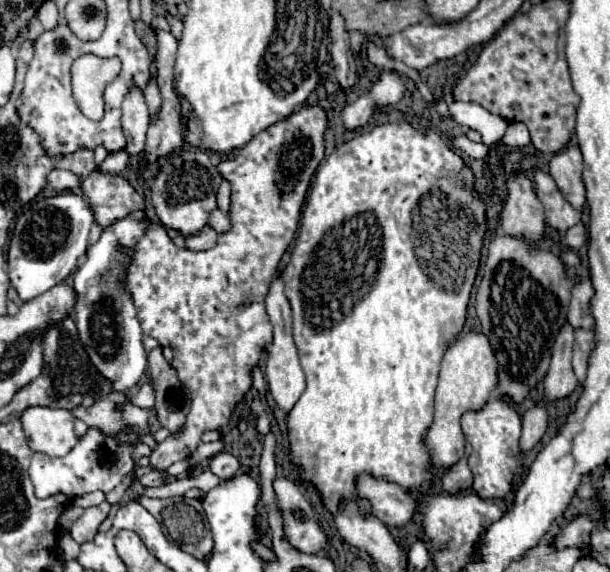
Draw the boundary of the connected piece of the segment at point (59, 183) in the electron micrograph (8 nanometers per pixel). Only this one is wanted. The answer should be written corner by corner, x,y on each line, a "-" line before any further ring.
55,169
49,173
49,185
55,189
55,191
67,191
67,189
75,189
79,187
81,179
71,173
71,171
61,171
61,169

